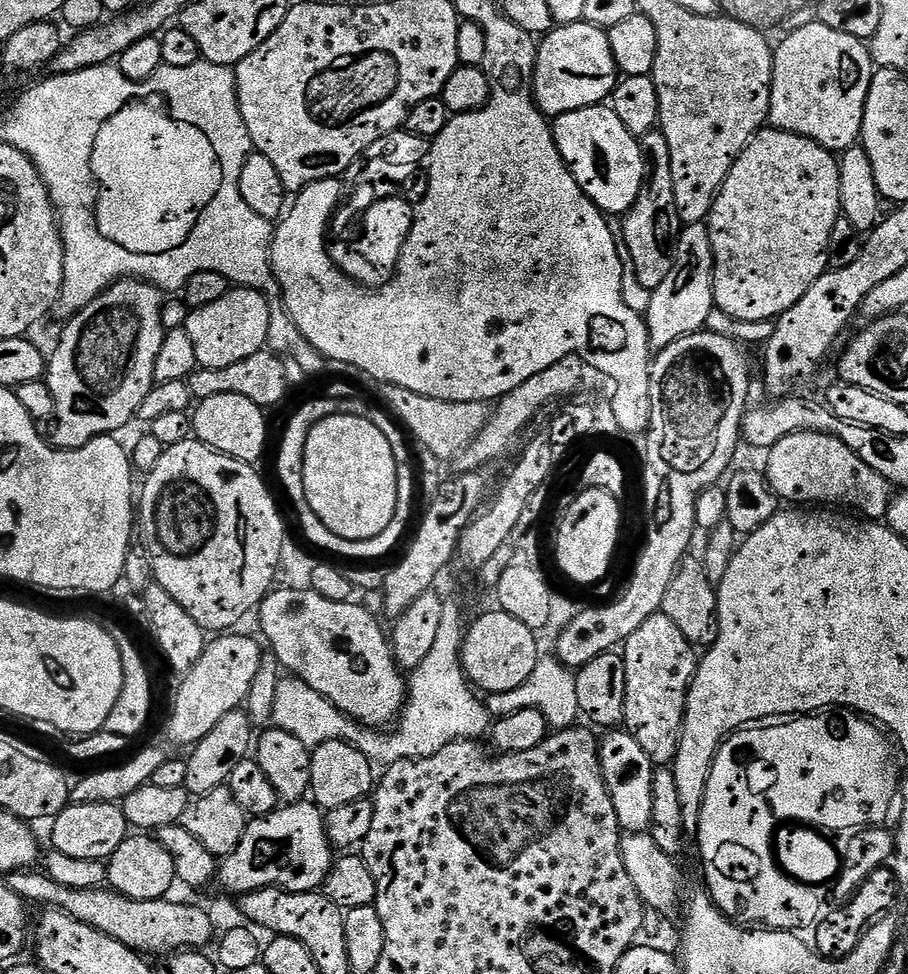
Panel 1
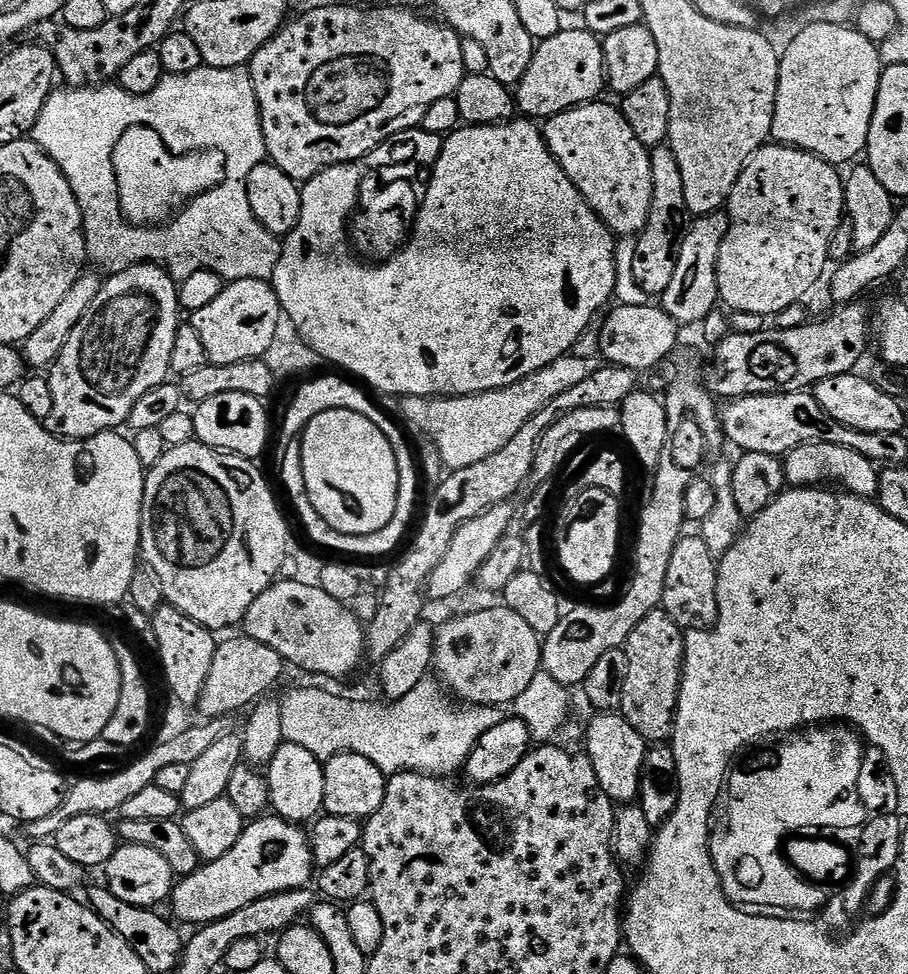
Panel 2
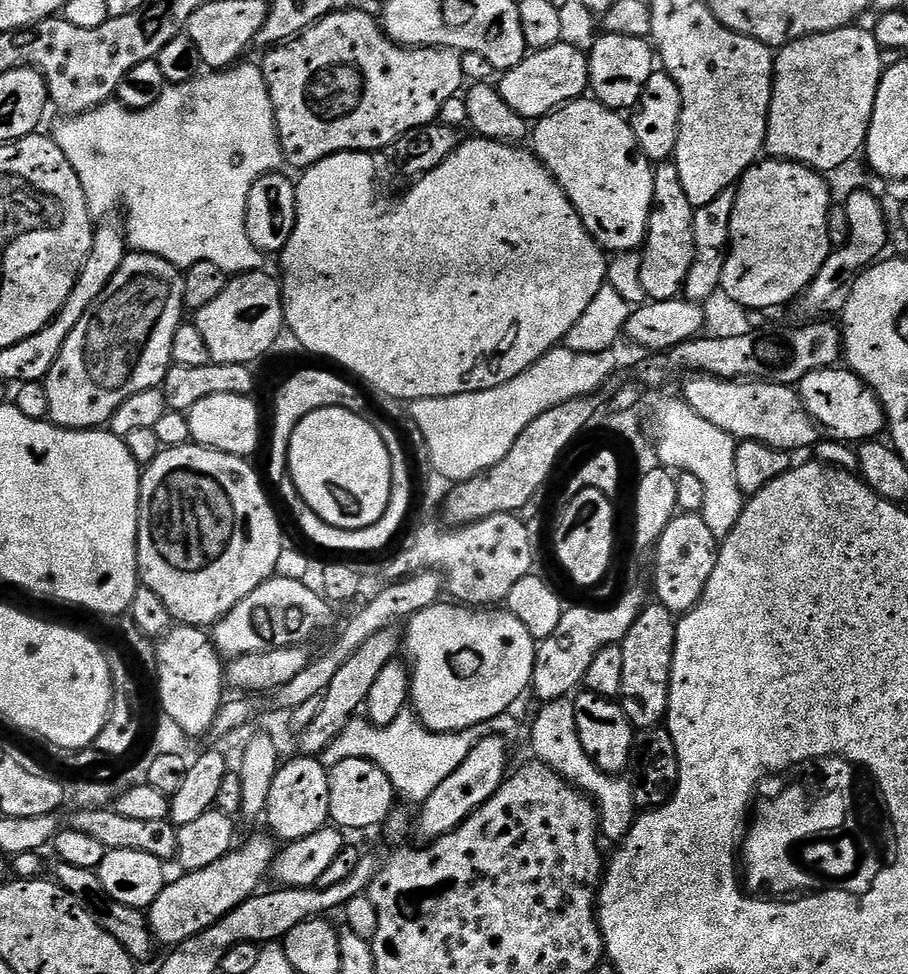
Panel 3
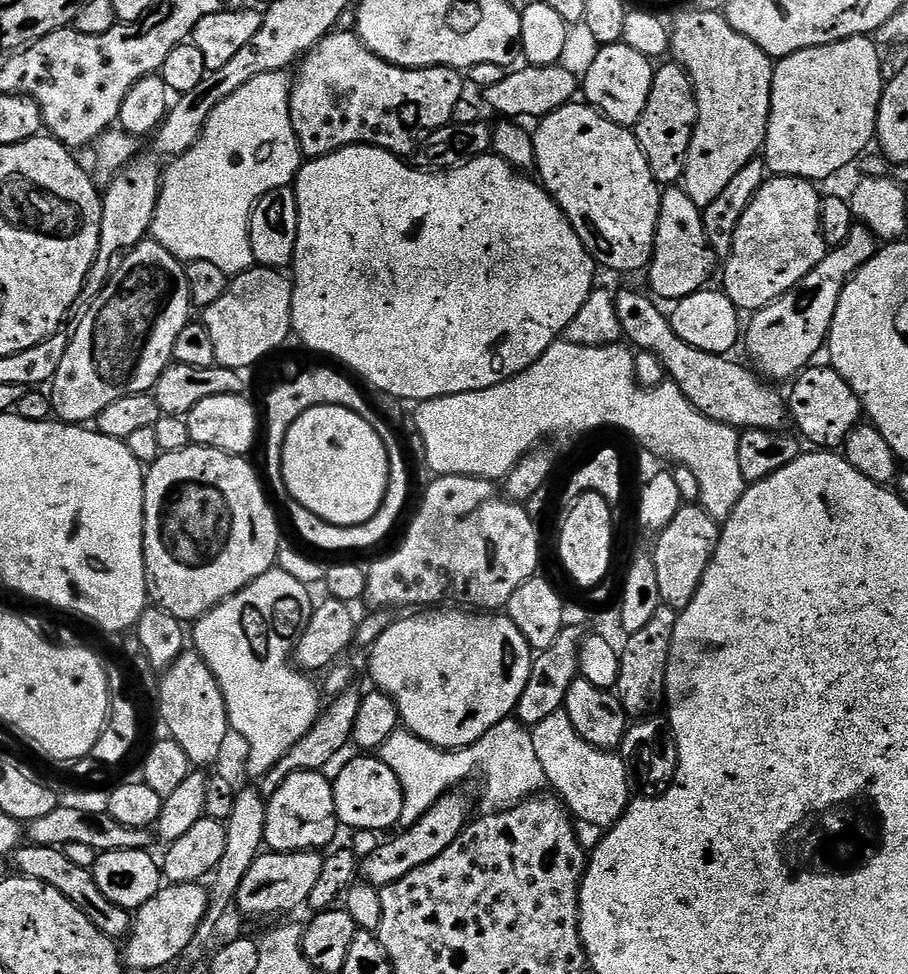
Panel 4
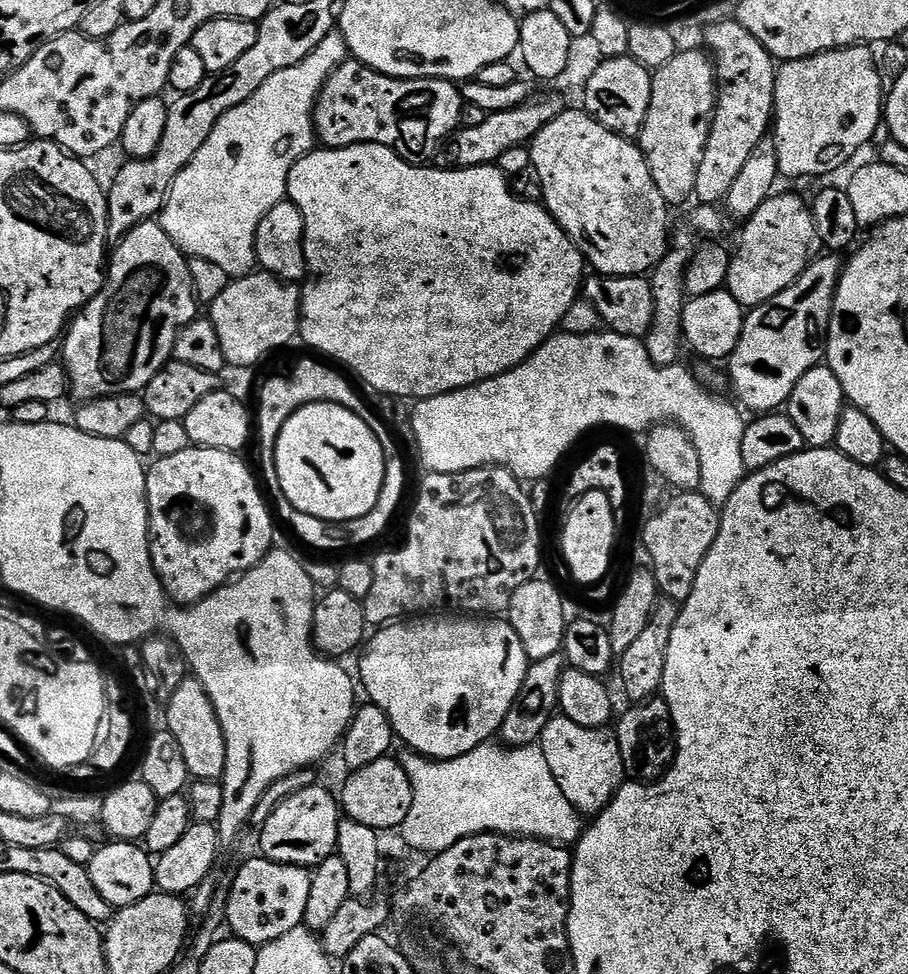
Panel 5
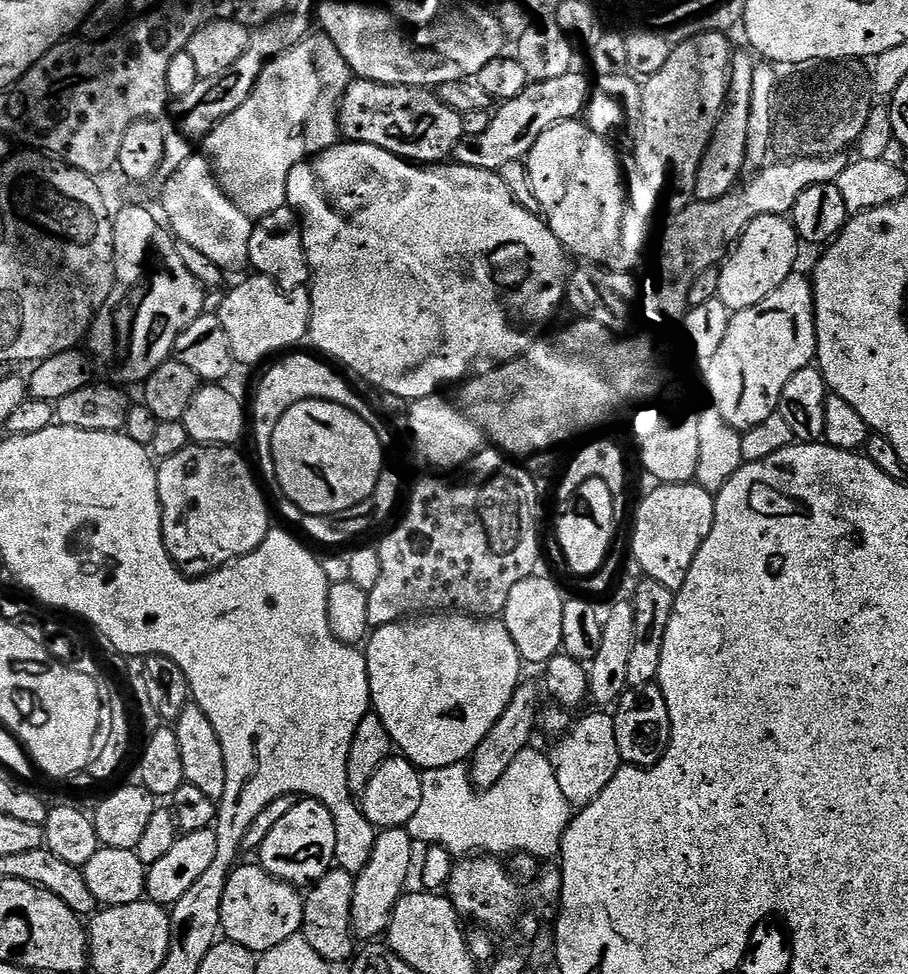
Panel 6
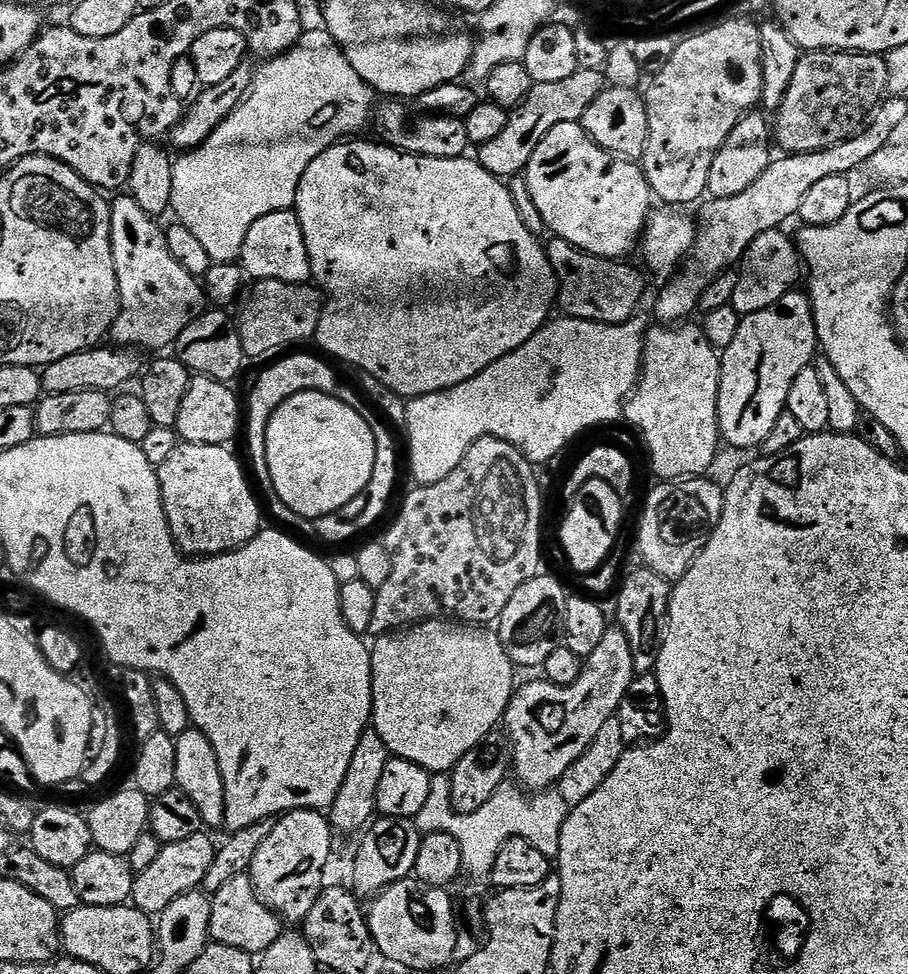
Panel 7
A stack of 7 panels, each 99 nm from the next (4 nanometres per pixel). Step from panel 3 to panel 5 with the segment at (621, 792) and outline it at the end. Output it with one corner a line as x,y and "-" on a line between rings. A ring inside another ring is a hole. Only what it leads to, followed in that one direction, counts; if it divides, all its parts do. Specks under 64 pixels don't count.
556,714
550,722
546,722
546,730
542,730
538,747
542,754
546,754
554,782
558,782
570,806
574,806
585,817
592,818
601,812
615,798
621,784
625,783
622,750
618,746
615,731
607,727
578,726
578,722

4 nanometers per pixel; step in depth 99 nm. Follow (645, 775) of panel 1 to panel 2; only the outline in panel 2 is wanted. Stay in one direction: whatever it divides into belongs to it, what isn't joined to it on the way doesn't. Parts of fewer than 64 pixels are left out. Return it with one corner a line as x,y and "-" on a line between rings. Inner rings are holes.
601,712
593,717
584,732
582,748
594,766
594,774
598,774
598,786
606,790
613,805
633,803
640,795
640,775
649,745
642,734
638,734
638,730
634,730
634,726
616,712

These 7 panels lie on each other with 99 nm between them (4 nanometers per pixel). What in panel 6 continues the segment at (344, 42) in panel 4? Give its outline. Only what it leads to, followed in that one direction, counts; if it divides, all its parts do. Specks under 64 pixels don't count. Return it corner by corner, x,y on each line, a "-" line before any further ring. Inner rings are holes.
353,79
344,97
340,100
340,135
353,144
378,146
404,160
413,161
421,166
432,166
444,162
455,153
458,142
465,134
461,113
454,111
442,102
435,91
426,88
411,88
401,84
379,84
373,80

